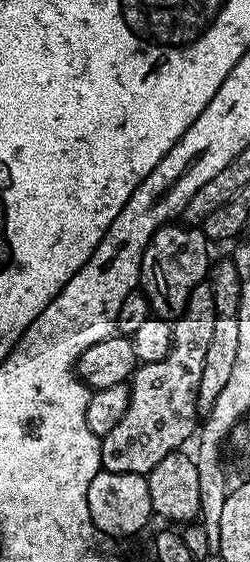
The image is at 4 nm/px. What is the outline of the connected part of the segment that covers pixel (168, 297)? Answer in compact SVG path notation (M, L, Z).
M165 225L150 237L140 262L139 290L144 292L153 316L158 319L175 321L186 309L194 285L205 282L210 271L208 247L210 240L199 226Z

